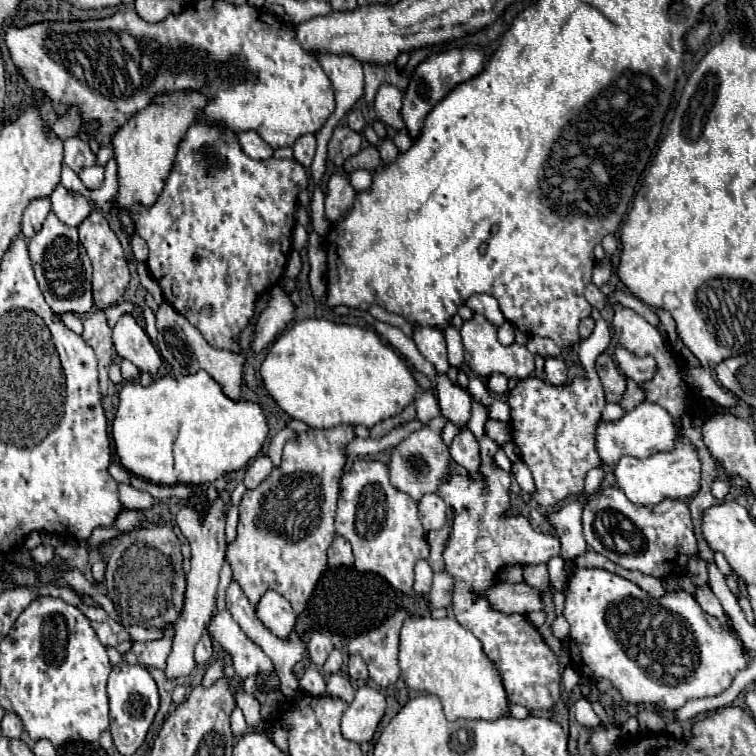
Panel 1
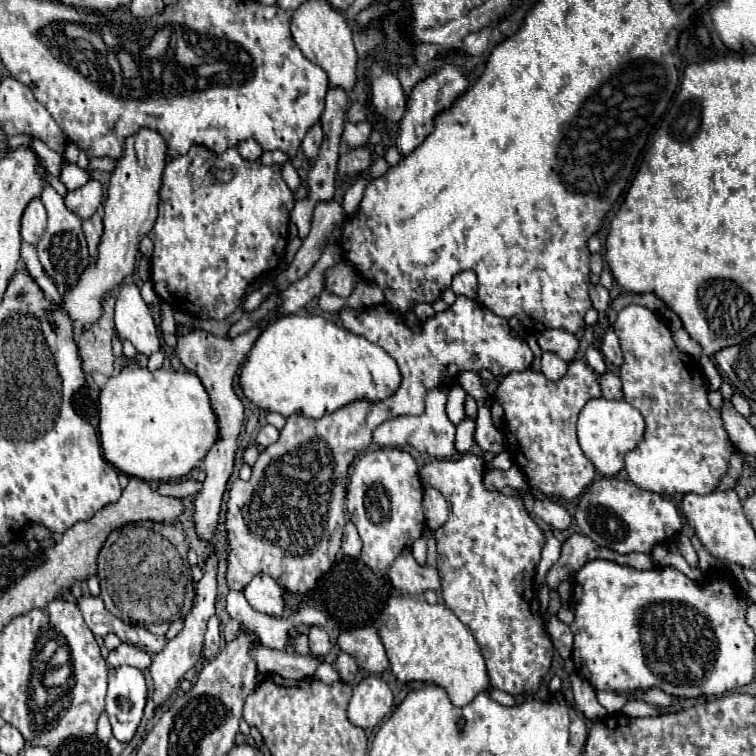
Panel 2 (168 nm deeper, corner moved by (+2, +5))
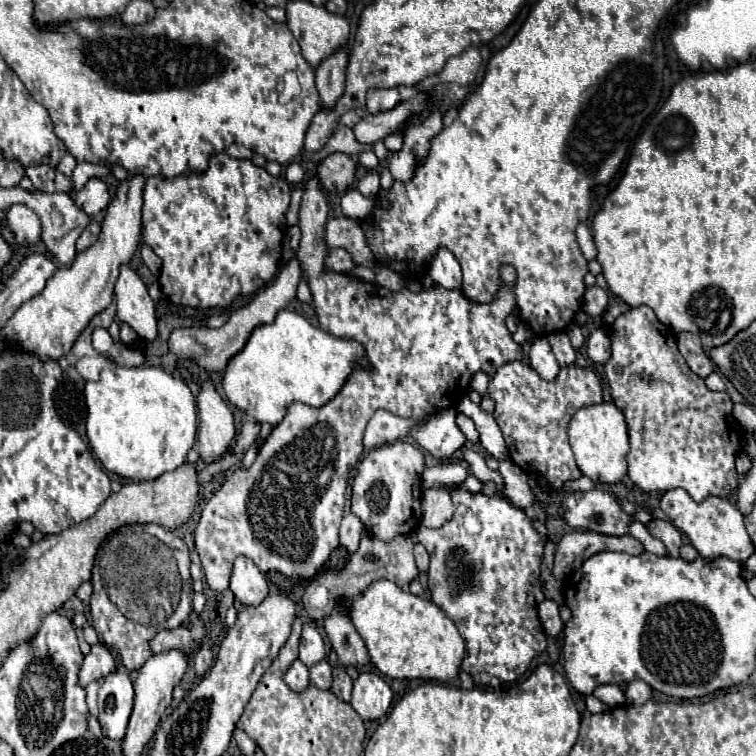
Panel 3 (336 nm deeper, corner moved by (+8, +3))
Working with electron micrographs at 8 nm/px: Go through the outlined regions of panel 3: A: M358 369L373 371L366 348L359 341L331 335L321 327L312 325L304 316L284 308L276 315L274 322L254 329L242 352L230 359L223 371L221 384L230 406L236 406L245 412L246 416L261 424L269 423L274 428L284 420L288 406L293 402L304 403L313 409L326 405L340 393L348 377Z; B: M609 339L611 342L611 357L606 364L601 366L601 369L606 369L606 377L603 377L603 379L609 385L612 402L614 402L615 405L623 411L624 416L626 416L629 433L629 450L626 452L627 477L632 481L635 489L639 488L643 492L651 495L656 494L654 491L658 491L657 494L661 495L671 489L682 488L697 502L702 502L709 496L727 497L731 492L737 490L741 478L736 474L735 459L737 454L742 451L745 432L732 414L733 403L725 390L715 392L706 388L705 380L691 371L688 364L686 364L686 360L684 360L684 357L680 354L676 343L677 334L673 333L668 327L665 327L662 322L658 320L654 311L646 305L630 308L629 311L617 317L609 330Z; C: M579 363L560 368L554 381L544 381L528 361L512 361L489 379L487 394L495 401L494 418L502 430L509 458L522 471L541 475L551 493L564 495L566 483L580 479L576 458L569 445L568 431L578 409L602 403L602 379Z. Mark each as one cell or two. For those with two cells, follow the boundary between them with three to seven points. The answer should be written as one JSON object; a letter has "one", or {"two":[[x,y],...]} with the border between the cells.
{"A":"one","B":"one","C":"one"}

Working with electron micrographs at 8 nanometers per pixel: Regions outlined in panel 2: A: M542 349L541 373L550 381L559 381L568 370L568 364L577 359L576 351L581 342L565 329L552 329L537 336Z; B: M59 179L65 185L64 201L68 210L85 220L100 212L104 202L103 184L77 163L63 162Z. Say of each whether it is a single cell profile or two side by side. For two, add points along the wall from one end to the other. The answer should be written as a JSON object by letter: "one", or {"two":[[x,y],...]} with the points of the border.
{"A":{"two":[[544,352],[555,352],[568,362]]},"B":{"two":[[91,176],[82,186],[73,191],[66,192]]}}

